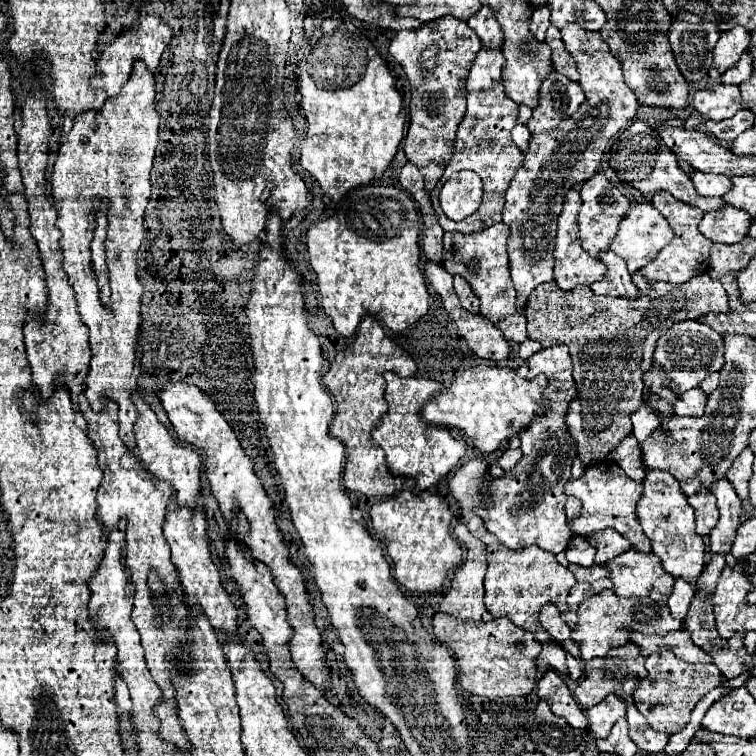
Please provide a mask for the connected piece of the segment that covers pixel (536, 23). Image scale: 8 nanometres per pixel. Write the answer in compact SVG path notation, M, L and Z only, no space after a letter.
M539 7L539 9L533 9L533 15L531 15L531 33L543 41L545 39L545 33L549 29L549 7Z

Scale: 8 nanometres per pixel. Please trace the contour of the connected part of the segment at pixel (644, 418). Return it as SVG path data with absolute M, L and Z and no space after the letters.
M645 401L629 417L631 417L631 423L633 423L633 435L639 439L639 443L643 443L659 427L659 423L661 423L659 417L657 417L657 413L653 413L653 409L649 409L645 405Z

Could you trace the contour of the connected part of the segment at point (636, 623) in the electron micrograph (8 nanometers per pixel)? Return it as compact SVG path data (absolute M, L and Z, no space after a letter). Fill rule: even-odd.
M605 589L599 595L593 595L587 601L583 601L577 609L577 617L579 617L579 627L571 633L571 639L579 645L581 657L585 661L593 657L605 657L611 649L625 645L629 641L629 635L625 631L667 635L671 631L683 629L683 621L673 619L665 603L657 603L649 597L621 599L613 593L613 589Z

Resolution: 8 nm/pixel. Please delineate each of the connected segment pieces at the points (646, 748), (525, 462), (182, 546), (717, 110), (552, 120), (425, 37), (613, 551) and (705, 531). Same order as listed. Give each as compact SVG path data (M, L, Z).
M631 703L627 707L627 723L629 723L629 737L643 753L661 753L669 741L667 733L657 733L649 727L645 717L637 711L637 707Z
M555 345L537 351L529 357L529 371L535 375L545 373L549 379L549 387L545 389L545 399L549 401L549 411L537 417L527 431L521 433L521 449L523 457L515 465L513 471L505 473L501 479L495 479L487 489L487 503L479 503L475 507L475 515L479 515L493 535L499 537L503 545L509 549L523 549L529 545L537 545L553 555L567 549L571 541L571 531L565 521L565 481L571 479L571 465L577 455L577 445L567 431L565 415L569 403L575 399L575 381L571 375L571 357L565 345Z
M171 501L165 511L163 533L167 543L171 545L171 561L179 573L179 581L183 585L187 601L193 605L193 613L207 615L209 623L219 633L237 633L237 609L229 599L229 593L221 585L219 571L211 561L209 543L207 543L207 517L201 509L189 509Z
M713 85L711 89L699 89L693 93L691 105L697 113L713 119L723 121L733 117L737 111L743 109L741 91L737 85Z
M553 71L541 85L539 107L533 109L527 129L531 133L545 133L555 129L563 119L571 117L585 101L585 93L579 83Z
M449 15L421 25L421 29L399 31L391 41L389 53L405 69L411 83L409 131L403 149L407 161L419 167L427 191L437 185L453 153L455 133L465 115L465 81L479 49L477 33L465 21Z
M605 529L605 531L597 531L589 537L589 543L597 549L597 555L595 555L595 563L603 565L607 561L611 561L613 557L625 553L631 543L629 539L625 539L621 533L613 531L613 529Z
M701 491L699 495L693 495L687 499L687 503L695 509L695 521L697 521L697 535L707 537L711 533L711 529L717 525L719 521L719 513L717 513L717 505L715 505L715 497L711 491Z

